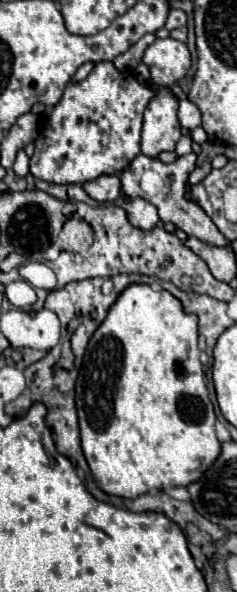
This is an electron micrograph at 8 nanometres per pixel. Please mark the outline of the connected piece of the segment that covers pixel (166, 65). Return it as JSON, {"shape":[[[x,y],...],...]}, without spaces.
{"shape":[[[156,38],[156,42],[146,48],[142,62],[150,68],[152,82],[156,86],[172,86],[186,76],[192,58],[184,42],[174,38]]]}

